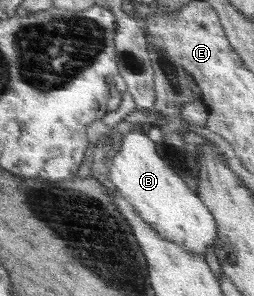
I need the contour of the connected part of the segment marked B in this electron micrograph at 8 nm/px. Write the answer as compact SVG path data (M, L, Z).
M138 127L125 134L121 150L113 157L110 167L110 184L131 201L139 214L156 228L166 239L179 243L193 254L205 256L210 247L215 247L219 225L208 204L194 191L190 184L158 153L159 143L148 136L145 127Z

